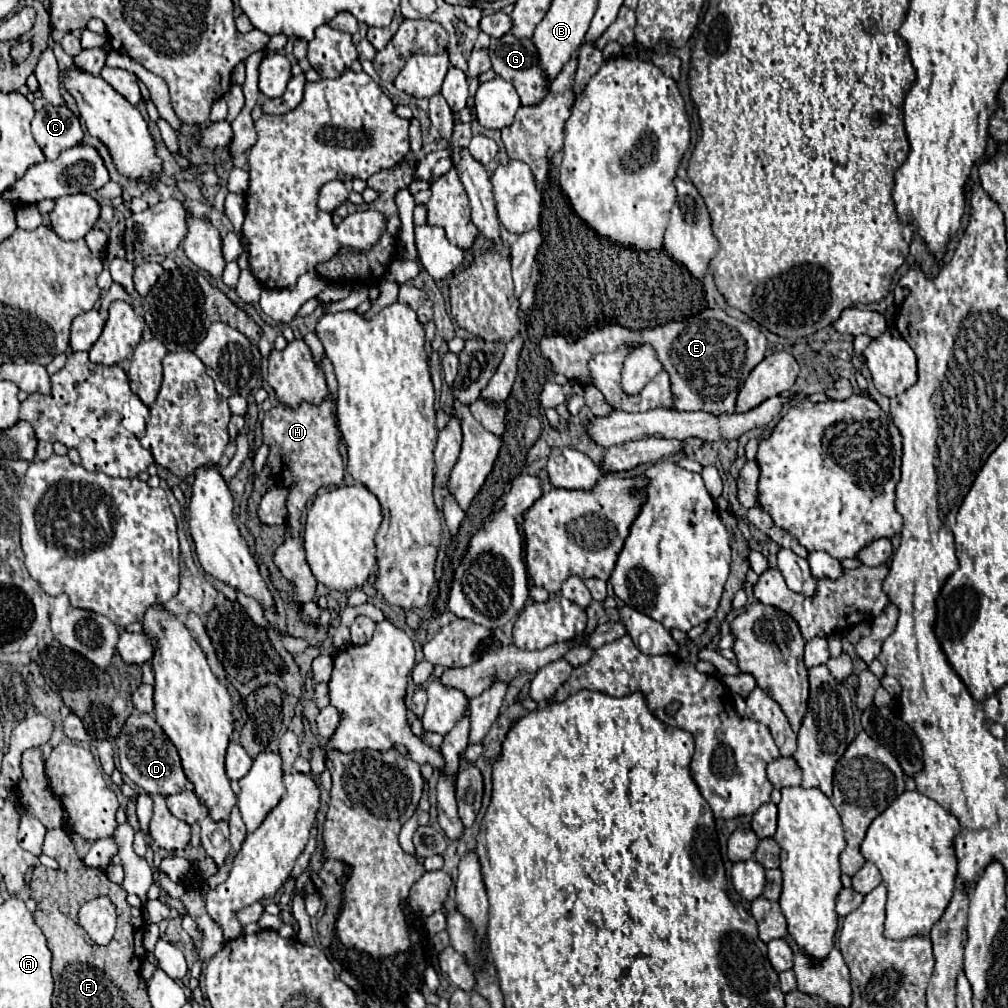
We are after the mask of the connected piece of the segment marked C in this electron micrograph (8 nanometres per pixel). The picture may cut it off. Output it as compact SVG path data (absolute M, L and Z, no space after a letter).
M46 103L32 121L32 133L46 159L56 159L64 149L82 141L82 127L78 117L68 107L54 107Z

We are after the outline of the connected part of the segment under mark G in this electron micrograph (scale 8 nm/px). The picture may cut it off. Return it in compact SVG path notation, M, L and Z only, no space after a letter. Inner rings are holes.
M506 33L500 39L492 39L488 49L492 53L492 69L504 81L508 81L516 87L524 107L534 107L534 105L544 101L544 97L550 91L550 79L546 77L544 69L540 67L540 57L538 57L538 51L536 51L532 39L518 39L512 33Z

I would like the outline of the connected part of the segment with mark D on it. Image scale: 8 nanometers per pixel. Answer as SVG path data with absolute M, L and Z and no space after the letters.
M134 711L124 723L120 735L116 737L116 745L118 745L118 757L120 757L120 771L148 795L168 797L188 787L188 779L182 771L178 751L172 745L172 741L166 737L162 727L154 721L152 715Z

